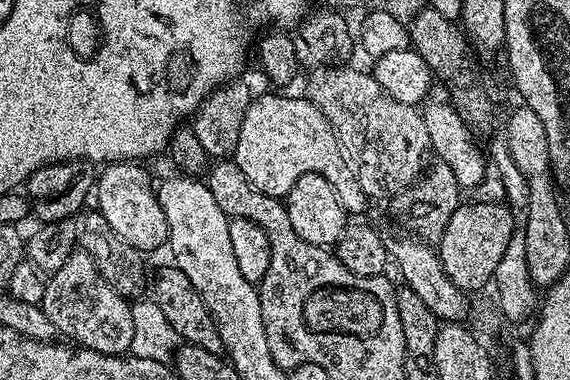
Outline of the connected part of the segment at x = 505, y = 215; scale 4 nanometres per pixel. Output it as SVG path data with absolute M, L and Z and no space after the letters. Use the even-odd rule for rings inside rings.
M465 202L452 214L440 238L438 254L442 269L446 269L448 280L465 293L480 291L487 283L489 286L493 282L493 275L506 251L507 243L517 230L518 219L513 209L500 203Z

